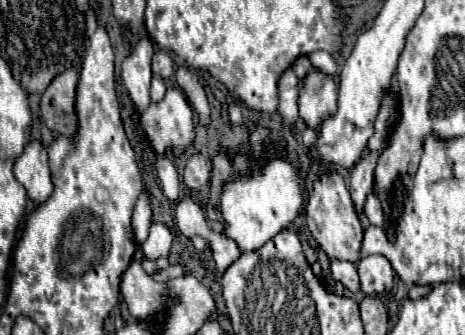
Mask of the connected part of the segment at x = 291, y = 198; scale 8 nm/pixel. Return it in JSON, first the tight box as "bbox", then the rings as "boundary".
{"bbox":[221,157,303,251],"boundary":[[[283,157],[267,161],[255,175],[225,183],[221,209],[225,217],[225,235],[237,241],[241,251],[253,251],[285,229],[303,207],[303,175]]]}

